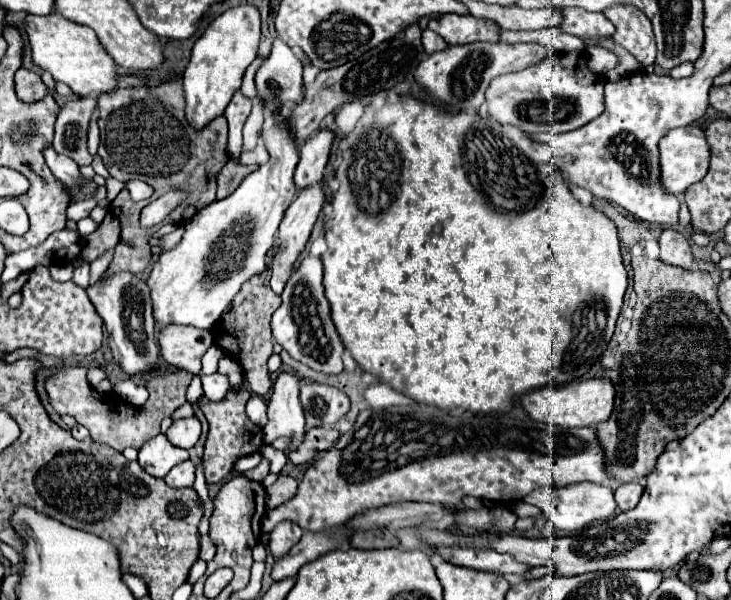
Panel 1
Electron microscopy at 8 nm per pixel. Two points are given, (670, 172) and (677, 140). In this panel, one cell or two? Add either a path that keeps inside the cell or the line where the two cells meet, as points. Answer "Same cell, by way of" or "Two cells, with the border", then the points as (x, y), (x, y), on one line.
Same cell, by way of (671, 156)

